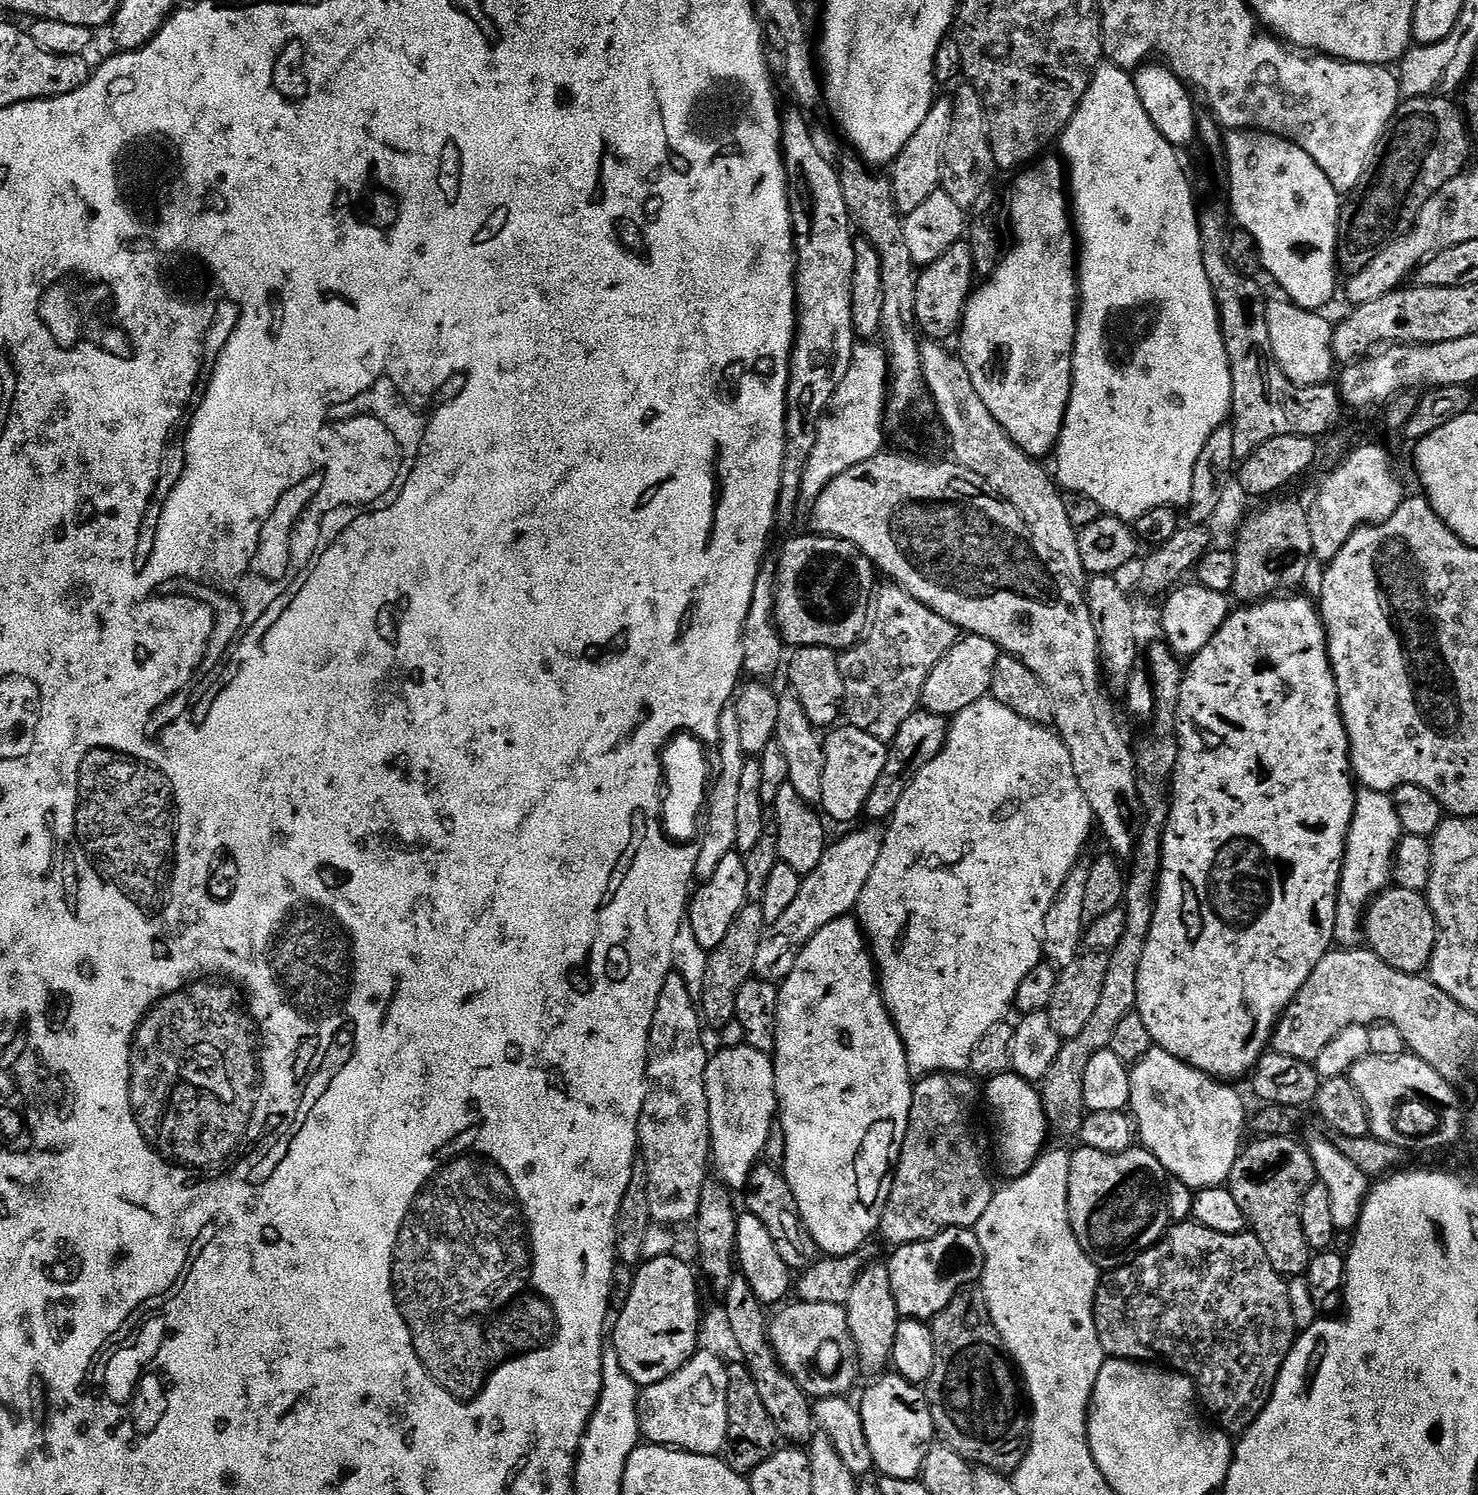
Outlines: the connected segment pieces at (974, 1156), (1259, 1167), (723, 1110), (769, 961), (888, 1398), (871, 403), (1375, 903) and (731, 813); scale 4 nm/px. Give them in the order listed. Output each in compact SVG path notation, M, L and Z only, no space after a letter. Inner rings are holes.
M934 1072L915 1081L910 1118L900 1155L894 1164L888 1204L884 1207L878 1229L879 1235L884 1235L892 1246L929 1240L951 1228L975 1229L982 1214L986 1214L986 1206L990 1206L992 1201L994 1185L988 1177L980 1144L972 1133L972 1119L976 1116L975 1083L977 1081L971 1075L955 1072Z
M1269 1136L1257 1139L1257 1144L1249 1143L1234 1162L1226 1185L1228 1192L1234 1194L1234 1202L1238 1202L1247 1227L1259 1236L1274 1270L1285 1278L1303 1277L1312 1261L1314 1250L1302 1234L1300 1208L1305 1194L1313 1191L1318 1180L1311 1151L1292 1139Z
M747 1046L724 1048L720 1053L709 1055L704 1074L706 1102L710 1114L710 1134L712 1135L711 1163L714 1172L720 1175L719 1183L725 1189L747 1189L751 1172L761 1163L766 1140L770 1137L770 1128L778 1116L776 1103L776 1079L774 1078L774 1060L767 1052L759 1052Z
M880 826L860 828L840 841L829 843L822 854L822 862L814 866L810 875L803 877L798 890L798 898L790 902L786 914L778 918L761 935L760 945L754 958L754 972L759 979L771 982L783 982L794 970L794 962L798 954L830 922L849 915L855 909L858 898L862 894L862 886L870 879L874 871L874 862L878 862L878 854L882 854L882 842L885 829Z
M884 1374L865 1390L864 1397L858 1400L858 1411L875 1471L880 1471L881 1477L917 1479L936 1436L927 1395L901 1376Z
M857 342L852 348L850 370L846 370L846 378L838 390L834 390L834 398L828 403L828 411L818 426L818 442L800 483L800 494L805 501L817 500L838 474L846 474L846 470L874 458L885 447L889 383L888 358L883 347L876 342Z
M1389 887L1368 905L1362 921L1362 940L1394 970L1411 976L1423 973L1432 960L1436 945L1436 919L1423 891Z
M721 721L720 742L720 772L714 780L710 791L706 796L706 827L702 832L700 852L696 854L696 875L697 881L703 882L714 878L714 870L718 870L718 862L726 858L726 854L736 847L736 824L735 814L738 809L738 795L740 781L742 781L743 766L745 757L740 744L740 726L735 722Z

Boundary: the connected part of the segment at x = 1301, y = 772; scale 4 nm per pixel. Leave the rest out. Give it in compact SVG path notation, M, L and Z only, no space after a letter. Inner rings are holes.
M1288 594L1283 598L1269 598L1255 604L1240 606L1240 609L1229 611L1226 622L1198 650L1198 654L1187 661L1180 701L1176 707L1176 742L1180 745L1180 753L1176 759L1176 768L1172 772L1172 783L1170 785L1170 807L1168 810L1168 821L1164 827L1164 841L1162 841L1162 854L1160 855L1160 883L1156 894L1156 909L1150 926L1150 934L1146 938L1146 950L1142 950L1142 962L1138 966L1138 994L1136 995L1135 1011L1140 1013L1146 1030L1150 1030L1150 1038L1153 1045L1166 1050L1174 1058L1186 1062L1191 1068L1206 1073L1207 1076L1215 1078L1220 1082L1237 1082L1249 1075L1260 1061L1260 1057L1266 1052L1272 1039L1272 1033L1276 1031L1276 1024L1281 1014L1288 1009L1292 999L1302 990L1302 986L1310 978L1314 966L1322 962L1322 958L1333 947L1336 934L1336 895L1340 889L1340 875L1344 865L1344 851L1348 841L1348 831L1352 825L1352 815L1356 809L1357 789L1352 788L1354 777L1352 774L1352 762L1348 759L1348 735L1344 729L1344 720L1340 717L1340 703L1338 702L1338 690L1336 679L1332 673L1332 663L1328 657L1328 635L1324 632L1324 621L1320 619L1317 605L1311 599L1300 594Z

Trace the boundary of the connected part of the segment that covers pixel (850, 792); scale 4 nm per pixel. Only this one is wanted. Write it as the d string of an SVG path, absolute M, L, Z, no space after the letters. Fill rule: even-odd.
M851 726L843 727L837 727L837 732L823 741L825 773L822 774L822 798L819 807L829 821L852 820L863 813L864 803L870 798L888 761L885 741Z

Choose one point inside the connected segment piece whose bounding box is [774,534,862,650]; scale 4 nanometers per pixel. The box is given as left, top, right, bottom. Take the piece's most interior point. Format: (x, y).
(797, 629)

